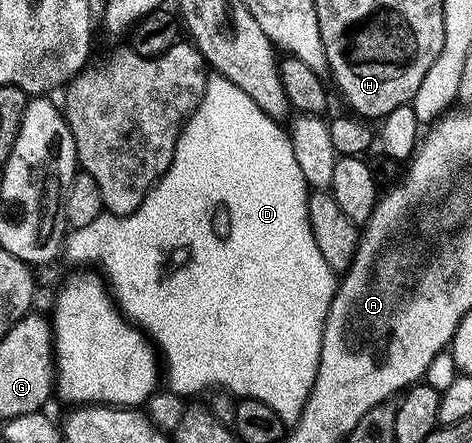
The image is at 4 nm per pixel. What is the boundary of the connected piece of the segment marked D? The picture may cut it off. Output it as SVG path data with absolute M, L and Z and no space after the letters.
M211 75L196 110L182 128L169 170L150 187L144 202L140 202L138 209L127 216L113 216L103 211L102 215L92 218L88 226L67 231L64 236L64 256L74 264L99 264L102 267L101 275L108 281L109 291L122 315L131 325L143 329L156 345L164 361L164 380L170 383L167 384L169 391L190 398L193 392L219 388L235 398L264 402L280 417L283 424L293 426L300 418L316 378L322 331L334 297L336 273L330 269L328 262L324 262L324 254L320 254L320 246L316 246L316 238L312 238L310 219L306 213L308 185L304 174L300 174L300 168L296 166L289 137L282 127L279 121L264 114L264 110L260 110L260 106L256 106L256 102L252 102L252 98L248 98L240 86L223 76Z

